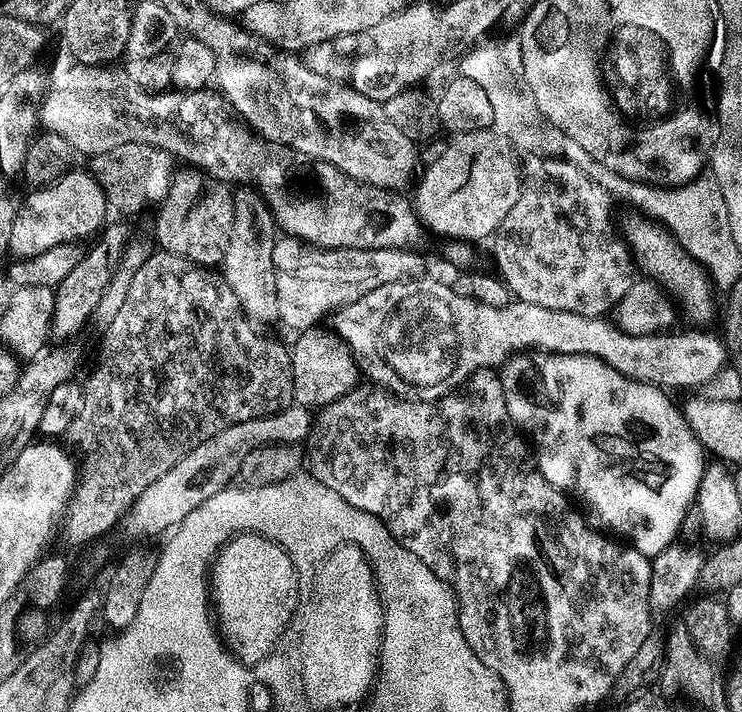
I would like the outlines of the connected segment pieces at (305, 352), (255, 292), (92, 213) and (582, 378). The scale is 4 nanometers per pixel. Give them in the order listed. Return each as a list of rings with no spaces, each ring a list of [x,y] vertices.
[[[304,330],[299,333],[296,345],[290,348],[290,396],[299,407],[319,410],[330,402],[345,396],[357,387],[358,369],[343,341],[335,335],[326,336],[317,330]]]
[[[255,187],[236,188],[232,193],[232,229],[219,271],[224,271],[223,283],[240,300],[240,307],[269,307],[272,278],[272,249],[278,240],[278,229],[272,219],[272,209],[264,203]]]
[[[88,170],[67,172],[56,183],[29,193],[24,201],[19,201],[8,239],[11,255],[16,258],[59,249],[82,239],[83,236],[90,235],[96,227],[99,229],[105,223],[104,212],[109,211],[108,199],[105,198],[95,176]]]
[[[518,354],[506,360],[499,369],[498,379],[504,391],[508,418],[530,441],[530,448],[534,453],[534,463],[540,469],[542,478],[546,478],[546,482],[550,482],[569,497],[577,496],[596,515],[597,522],[601,524],[599,527],[601,529],[609,528],[609,530],[604,530],[611,533],[613,537],[623,538],[631,547],[637,548],[646,557],[651,558],[662,554],[662,550],[666,550],[681,535],[684,527],[684,515],[688,513],[689,508],[693,507],[696,491],[706,467],[706,453],[700,447],[696,436],[688,429],[681,411],[672,406],[671,402],[664,397],[667,395],[656,385],[639,384],[636,380],[629,380],[620,372],[614,371],[608,364],[603,364],[601,360],[595,360],[593,356],[540,354],[537,355],[537,360],[532,356],[535,355]]]

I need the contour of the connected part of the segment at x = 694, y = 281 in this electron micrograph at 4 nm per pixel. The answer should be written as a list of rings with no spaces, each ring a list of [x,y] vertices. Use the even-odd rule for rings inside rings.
[[[652,222],[636,224],[626,232],[628,247],[632,250],[634,263],[647,279],[655,280],[675,298],[684,312],[693,320],[693,325],[704,326],[716,312],[716,304],[712,301],[713,285],[708,274],[691,256],[682,254],[675,240],[663,227]],[[684,307],[684,308],[683,308]]]

